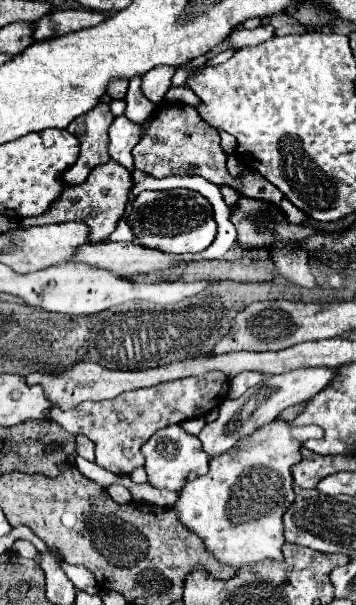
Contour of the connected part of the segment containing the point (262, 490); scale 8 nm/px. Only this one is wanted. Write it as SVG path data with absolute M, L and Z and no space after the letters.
M275 418L269 424L263 424L253 432L253 436L241 438L229 452L215 456L209 460L209 472L205 476L195 476L189 484L179 492L179 500L173 506L181 518L181 522L203 538L205 546L215 554L223 564L241 568L241 564L255 564L261 560L281 560L281 544L283 524L281 518L285 510L293 504L293 476L291 466L301 460L301 446L309 438L321 438L323 430L317 426L293 426L283 418Z

